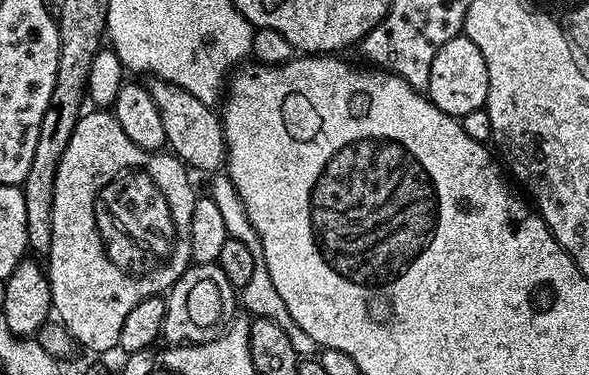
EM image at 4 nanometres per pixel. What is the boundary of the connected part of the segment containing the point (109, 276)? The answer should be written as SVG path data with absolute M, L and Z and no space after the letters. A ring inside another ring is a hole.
M86 111L77 121L58 162L54 206L51 210L51 248L47 257L47 275L49 280L59 280L59 294L53 299L56 319L80 347L82 344L93 352L109 352L119 345L119 334L123 330L123 322L127 322L127 314L131 314L131 310L135 310L135 306L139 306L143 298L168 293L190 266L191 210L195 191L193 192L193 184L189 181L190 169L176 156L165 150L148 152L135 146L135 142L131 142L131 138L123 134L123 126L119 126L112 111L89 111L93 112ZM129 176L145 176L163 198L165 208L157 208L155 204L153 216L149 216L149 228L129 226L129 210L113 210L113 218L109 214L111 208L105 200L105 192L113 184ZM121 242L129 242L129 258L127 262L119 262L117 272L117 256L113 248L125 246Z

